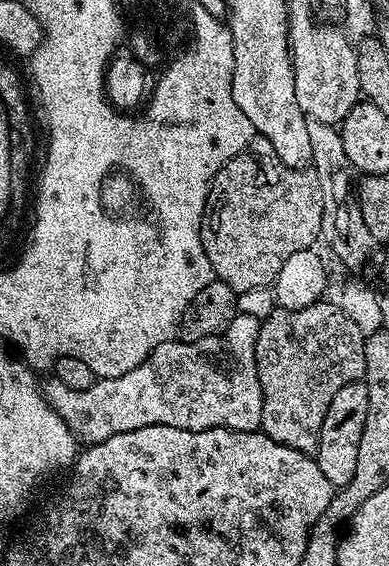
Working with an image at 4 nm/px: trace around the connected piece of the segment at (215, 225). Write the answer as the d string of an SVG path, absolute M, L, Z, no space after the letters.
M256 137L251 140L246 151L242 151L237 157L233 157L215 174L215 180L211 182L211 188L207 194L207 204L203 210L199 232L201 233L201 245L205 249L205 257L209 257L212 276L220 279L222 283L229 285L229 289L233 289L238 293L240 291L248 291L249 289L271 287L275 282L277 273L281 273L281 265L285 265L285 261L289 261L289 257L293 257L293 253L310 251L316 246L315 242L317 244L320 242L323 234L323 230L321 229L322 220L323 190L321 189L321 181L317 181L314 170L285 165L285 161L281 161L281 157L277 157L277 153L273 153L273 145L269 145L267 139Z

